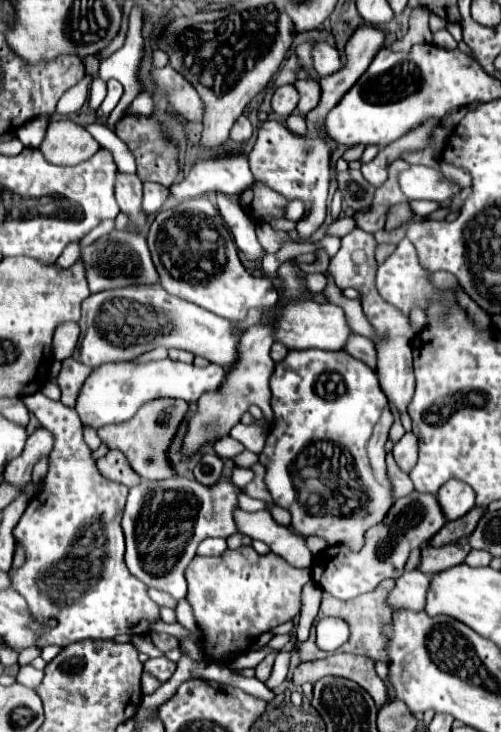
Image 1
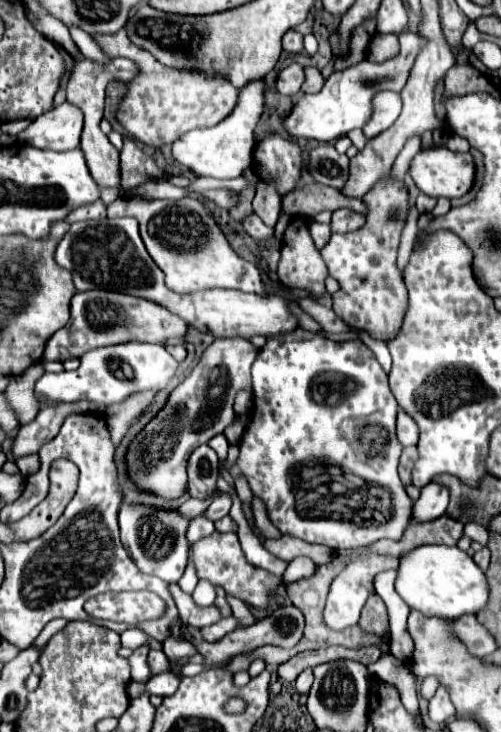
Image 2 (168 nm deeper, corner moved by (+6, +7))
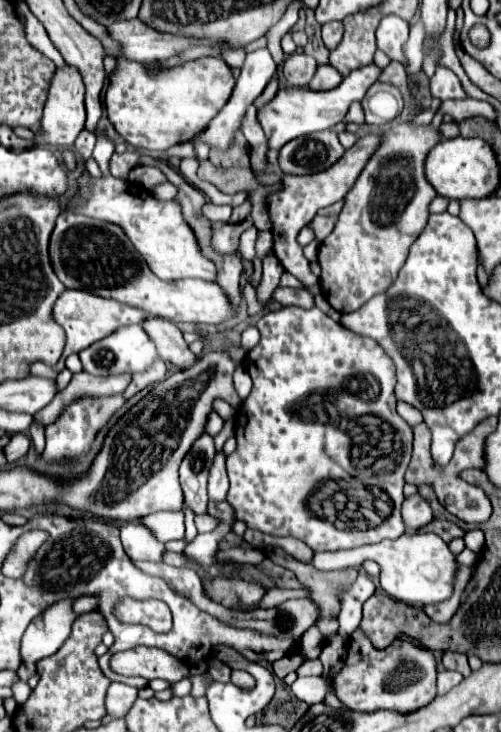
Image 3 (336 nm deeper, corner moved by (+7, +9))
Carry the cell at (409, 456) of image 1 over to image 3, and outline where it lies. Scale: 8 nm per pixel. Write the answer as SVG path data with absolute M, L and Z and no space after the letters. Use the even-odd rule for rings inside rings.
M398 402L398 414L400 414L410 426L416 426L416 424L422 422L422 414L420 414L416 408L412 408L410 404Z

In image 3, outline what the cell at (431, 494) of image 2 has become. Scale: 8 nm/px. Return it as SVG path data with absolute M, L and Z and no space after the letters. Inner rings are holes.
M410 496L404 500L402 504L402 520L404 520L404 526L406 530L410 532L416 532L420 530L424 524L432 522L432 510L430 510L430 504L420 496Z

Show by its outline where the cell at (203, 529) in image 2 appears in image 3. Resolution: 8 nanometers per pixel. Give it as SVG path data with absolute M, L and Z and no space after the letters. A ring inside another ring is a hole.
M206 432L198 436L188 454L180 464L180 484L184 490L184 502L194 510L194 514L204 514L208 504L206 482L208 470L214 460L214 438Z

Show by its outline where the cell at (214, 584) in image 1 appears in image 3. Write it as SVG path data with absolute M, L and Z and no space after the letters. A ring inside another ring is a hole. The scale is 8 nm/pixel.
M210 514L196 516L196 528L198 528L198 532L212 532L216 526L218 526L218 520L212 518Z

